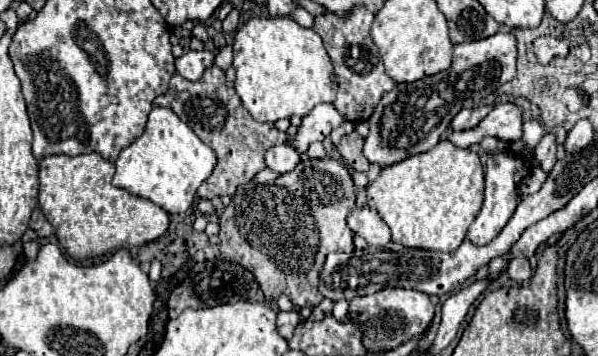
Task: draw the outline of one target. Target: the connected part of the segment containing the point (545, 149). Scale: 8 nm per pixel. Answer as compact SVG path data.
M546 133L542 137L542 141L536 145L536 159L540 163L540 169L544 173L550 173L554 163L556 163L556 141L554 141L554 135L552 133Z

